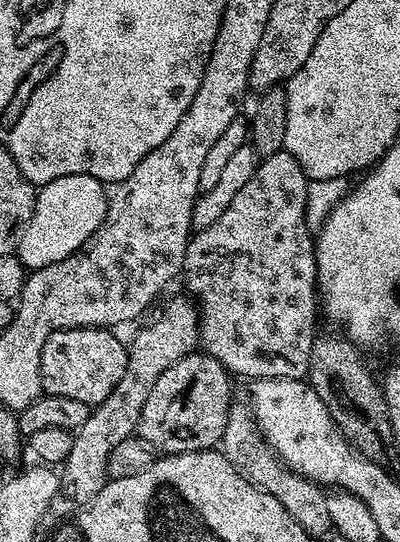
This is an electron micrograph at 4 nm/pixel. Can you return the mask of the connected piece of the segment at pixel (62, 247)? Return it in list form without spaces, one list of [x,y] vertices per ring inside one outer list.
[[[68,174],[41,185],[34,197],[34,209],[18,237],[16,255],[28,270],[64,262],[100,226],[109,204],[105,185],[90,175]]]

